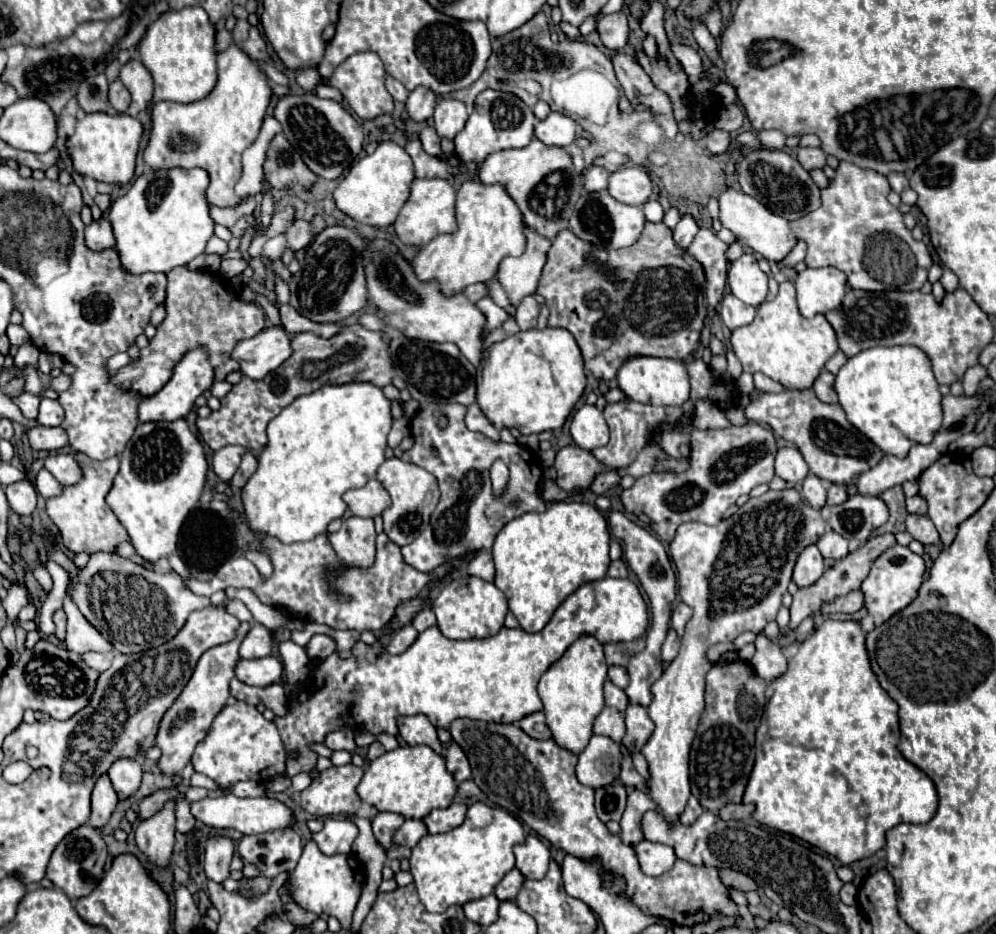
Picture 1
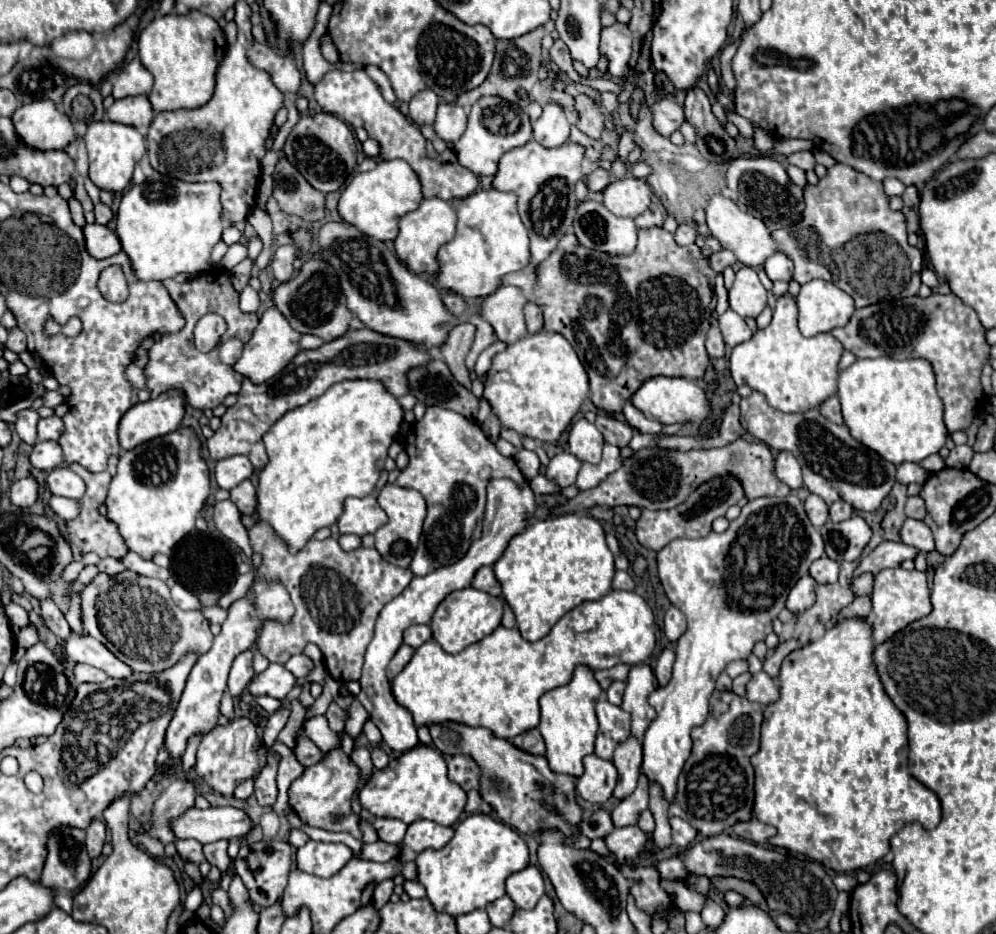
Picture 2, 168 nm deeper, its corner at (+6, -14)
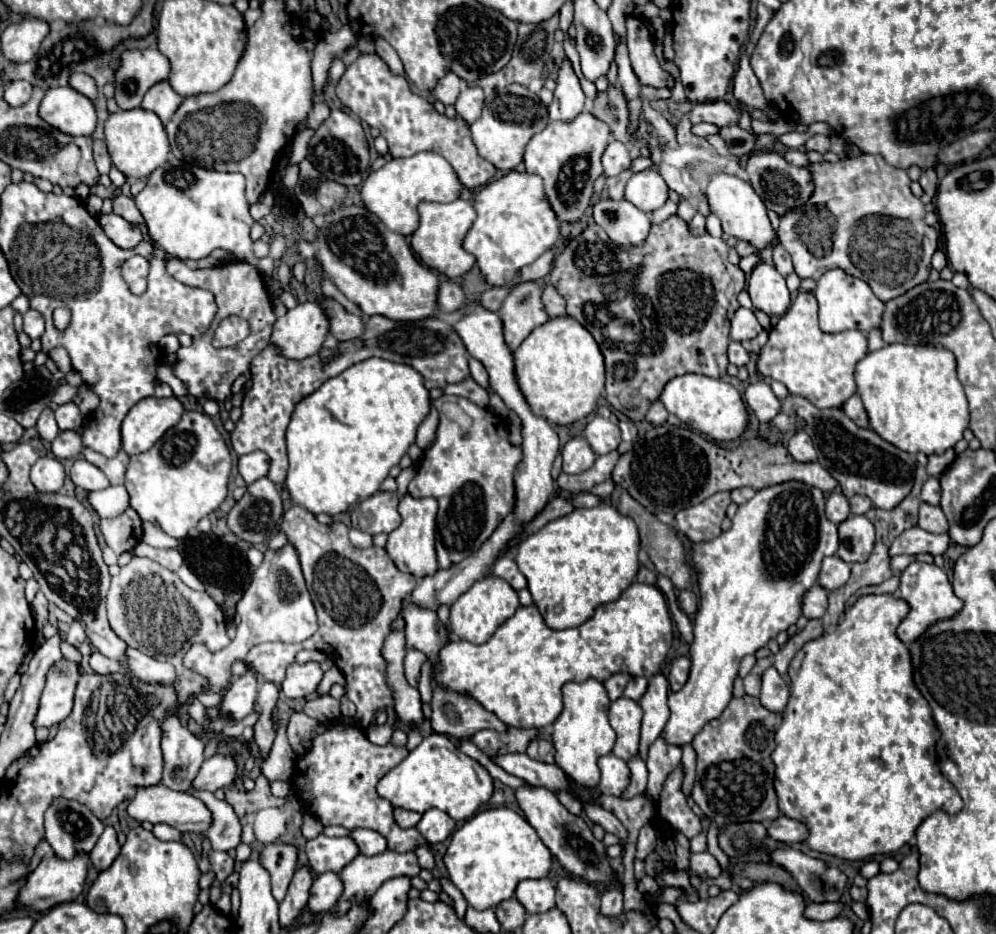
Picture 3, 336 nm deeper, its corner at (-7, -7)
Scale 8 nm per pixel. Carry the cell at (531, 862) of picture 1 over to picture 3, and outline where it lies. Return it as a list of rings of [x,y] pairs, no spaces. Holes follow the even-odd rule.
[[[550,877],[540,879],[524,879],[520,889],[516,889],[516,899],[524,905],[528,913],[542,913],[554,907],[556,887]]]

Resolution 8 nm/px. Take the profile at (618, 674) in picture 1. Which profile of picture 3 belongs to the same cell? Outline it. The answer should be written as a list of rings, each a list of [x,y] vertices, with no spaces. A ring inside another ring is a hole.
[[[632,677],[628,681],[626,689],[624,689],[624,697],[632,699],[632,701],[638,701],[644,695],[646,687],[648,687],[648,679],[646,677]]]

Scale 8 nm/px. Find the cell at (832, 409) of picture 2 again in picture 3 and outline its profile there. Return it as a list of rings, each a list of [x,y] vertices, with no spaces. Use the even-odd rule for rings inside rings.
[[[854,393],[850,399],[846,399],[846,403],[842,405],[842,411],[844,411],[856,425],[868,427],[868,415],[866,415],[866,411],[864,411],[864,405],[862,405],[858,393]]]

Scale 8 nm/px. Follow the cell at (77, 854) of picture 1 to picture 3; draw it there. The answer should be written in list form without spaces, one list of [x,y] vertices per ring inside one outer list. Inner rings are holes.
[[[58,799],[50,805],[44,817],[44,827],[46,827],[46,841],[54,849],[56,857],[66,861],[74,859],[76,855],[88,855],[94,849],[100,833],[104,831],[104,823],[94,813],[90,813],[90,809],[70,799]]]

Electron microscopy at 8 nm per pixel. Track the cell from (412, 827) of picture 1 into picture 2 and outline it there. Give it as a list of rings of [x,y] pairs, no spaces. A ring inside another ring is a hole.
[[[375,842],[375,844],[363,844],[361,852],[355,854],[357,858],[363,860],[375,860],[375,862],[385,862],[395,856],[399,856],[399,846],[397,844],[387,844],[387,842]]]

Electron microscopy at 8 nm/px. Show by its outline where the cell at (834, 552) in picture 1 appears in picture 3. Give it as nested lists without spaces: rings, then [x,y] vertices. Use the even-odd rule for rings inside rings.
[[[830,555],[824,557],[822,561],[822,571],[820,571],[820,585],[828,591],[842,587],[850,577],[850,565],[846,561],[842,561],[838,555]]]

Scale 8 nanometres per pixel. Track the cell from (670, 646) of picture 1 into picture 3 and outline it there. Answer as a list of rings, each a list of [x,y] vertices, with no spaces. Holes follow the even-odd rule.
[[[676,657],[676,659],[672,661],[672,665],[670,665],[670,675],[668,675],[668,681],[670,681],[672,691],[678,691],[678,689],[686,683],[688,671],[690,671],[690,659],[688,659],[688,657]]]

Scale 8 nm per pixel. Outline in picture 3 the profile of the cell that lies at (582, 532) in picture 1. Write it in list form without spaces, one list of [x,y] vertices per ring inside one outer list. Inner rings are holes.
[[[600,503],[592,509],[574,509],[566,517],[554,519],[540,531],[522,539],[514,553],[514,561],[528,581],[534,605],[544,617],[544,623],[550,629],[568,629],[582,625],[588,617],[592,617],[598,605],[620,597],[620,593],[634,581],[638,573],[638,549],[640,539],[636,523],[630,517],[620,515],[612,505]]]

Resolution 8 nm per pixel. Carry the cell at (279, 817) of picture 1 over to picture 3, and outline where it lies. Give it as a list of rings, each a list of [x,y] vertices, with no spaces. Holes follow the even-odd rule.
[[[154,785],[150,789],[138,789],[138,793],[132,797],[128,805],[128,815],[136,821],[150,821],[150,823],[166,823],[170,827],[176,827],[184,833],[200,833],[204,835],[212,825],[212,813],[210,809],[194,795],[190,793],[178,793],[172,789],[166,789],[164,785]]]

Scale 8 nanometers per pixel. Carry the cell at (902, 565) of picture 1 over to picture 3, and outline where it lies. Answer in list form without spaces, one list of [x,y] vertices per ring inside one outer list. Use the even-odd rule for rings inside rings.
[[[912,561],[900,575],[900,599],[906,601],[910,605],[908,615],[900,621],[896,635],[902,643],[910,643],[914,641],[914,637],[920,637],[934,621],[938,619],[946,619],[952,617],[954,613],[958,613],[962,609],[962,601],[954,595],[952,585],[944,573],[944,569],[920,561]]]

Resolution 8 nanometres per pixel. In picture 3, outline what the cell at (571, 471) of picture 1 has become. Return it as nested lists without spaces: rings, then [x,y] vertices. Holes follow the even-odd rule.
[[[582,437],[570,439],[562,449],[562,457],[564,457],[564,467],[562,467],[564,473],[582,473],[590,469],[596,461],[596,455]]]

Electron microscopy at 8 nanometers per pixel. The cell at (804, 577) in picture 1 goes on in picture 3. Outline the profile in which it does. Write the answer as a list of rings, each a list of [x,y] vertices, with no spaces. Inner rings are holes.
[[[812,585],[806,595],[802,597],[802,615],[806,619],[818,619],[824,615],[828,607],[828,593],[822,585]]]

